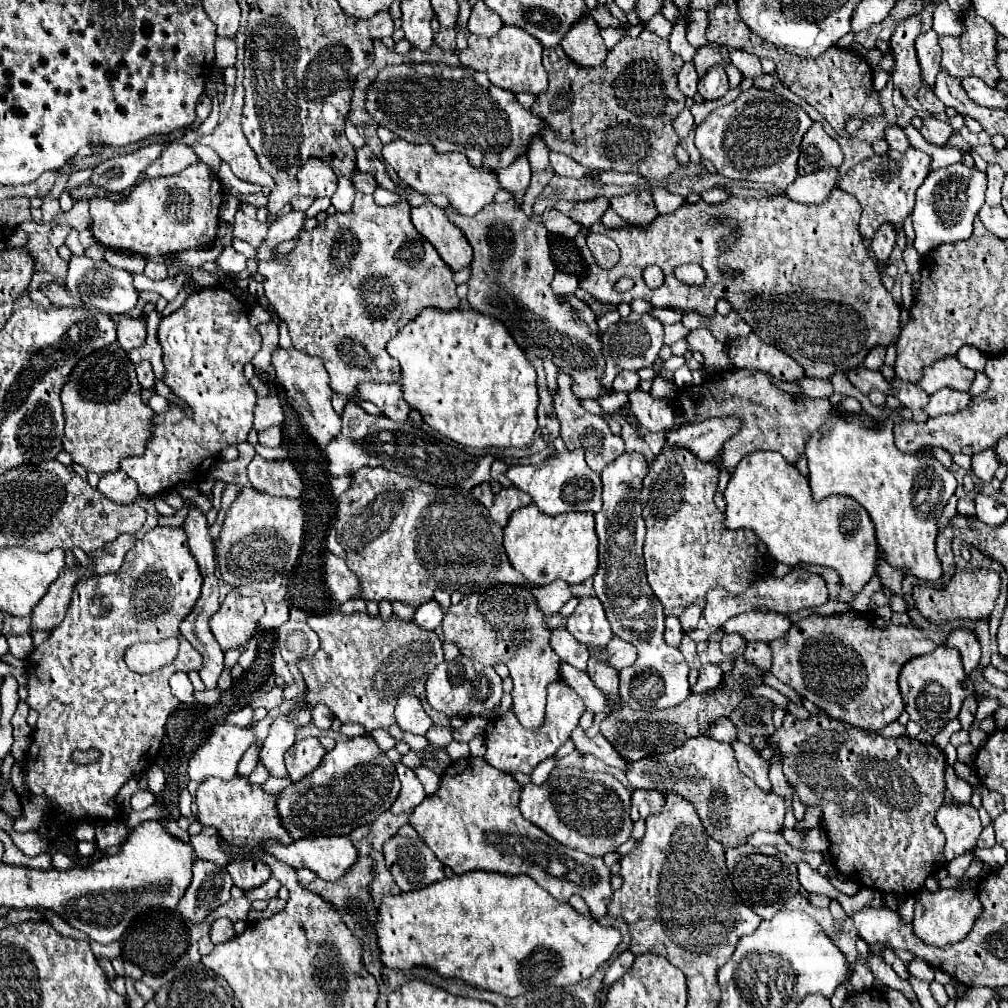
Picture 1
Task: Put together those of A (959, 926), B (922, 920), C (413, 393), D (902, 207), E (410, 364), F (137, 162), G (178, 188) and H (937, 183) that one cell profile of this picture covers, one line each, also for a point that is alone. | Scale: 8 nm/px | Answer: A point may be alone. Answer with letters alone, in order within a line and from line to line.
A B
C E
D
F
G
H

